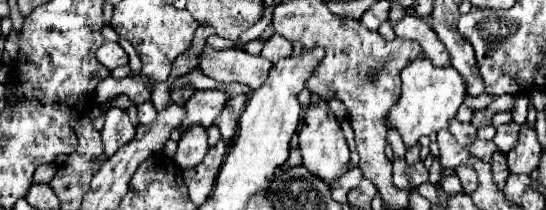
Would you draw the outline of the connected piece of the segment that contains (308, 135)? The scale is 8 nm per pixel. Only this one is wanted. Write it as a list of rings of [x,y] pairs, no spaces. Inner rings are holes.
[[[320,100],[316,106],[310,106],[306,116],[304,116],[304,124],[300,128],[300,150],[302,150],[302,164],[306,164],[306,168],[316,174],[318,178],[322,178],[326,184],[336,184],[340,180],[342,174],[348,172],[350,168],[350,150],[348,144],[344,140],[342,128],[336,122],[334,114],[328,110],[328,102]]]

